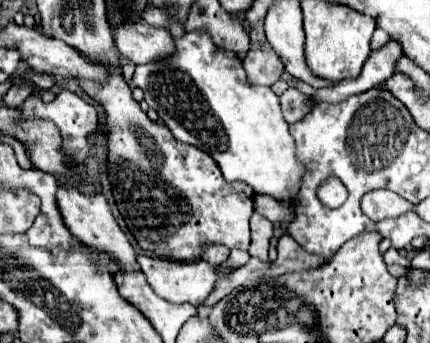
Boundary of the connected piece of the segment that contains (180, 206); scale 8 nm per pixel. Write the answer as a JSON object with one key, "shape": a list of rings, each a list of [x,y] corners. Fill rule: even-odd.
{"shape":[[[116,68],[104,84],[78,82],[106,112],[108,176],[114,200],[142,250],[186,264],[200,260],[206,244],[248,250],[248,220],[254,212],[254,192],[248,184],[226,182],[218,164],[206,152],[178,142],[166,126],[152,122],[140,110]]]}

